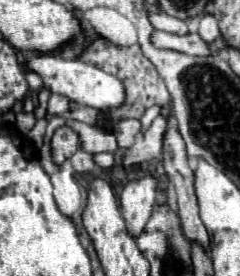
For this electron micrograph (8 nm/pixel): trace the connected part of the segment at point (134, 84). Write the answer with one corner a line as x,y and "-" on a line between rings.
94,38
92,44
78,56
78,60
94,64
100,70
104,70
104,72
120,78
122,84
124,84
124,88
126,88
126,100
124,100
124,104
118,106
118,108
102,110
100,120
110,118
110,122
120,122
120,120
128,120
128,118
140,118
140,114
144,110
148,110
150,106
160,106
160,114
166,120
170,120
170,116
172,116
172,100
170,100
168,90
166,90
166,84
164,84
164,80
160,80
154,64
142,54
142,50
140,50
138,44
134,44
134,46
118,46
118,44
112,44
106,38

